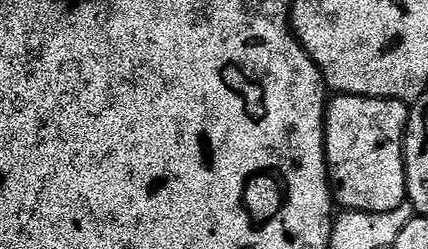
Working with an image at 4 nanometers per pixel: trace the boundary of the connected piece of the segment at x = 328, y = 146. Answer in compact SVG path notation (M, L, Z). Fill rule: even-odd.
M334 94L328 100L325 109L325 160L329 166L329 185L333 189L333 198L338 208L363 213L391 213L391 209L399 209L399 205L407 202L405 190L405 127L409 123L410 104L398 99L372 99L362 95Z

